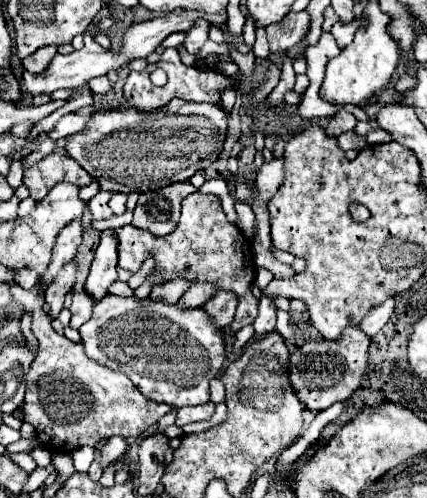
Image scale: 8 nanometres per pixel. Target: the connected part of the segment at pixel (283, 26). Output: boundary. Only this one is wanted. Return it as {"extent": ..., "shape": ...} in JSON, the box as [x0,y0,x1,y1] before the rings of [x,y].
{"extent":[266,11,310,55],"shape":[[[290,11],[290,15],[286,15],[282,21],[268,25],[266,37],[270,43],[270,53],[284,55],[290,47],[294,47],[304,39],[308,25],[310,25],[310,17],[306,11],[300,13]]]}

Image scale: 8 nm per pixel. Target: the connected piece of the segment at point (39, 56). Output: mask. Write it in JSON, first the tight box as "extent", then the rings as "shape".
{"extent":[22,47,56,71],"shape":[[[40,47],[38,51],[34,51],[30,57],[26,57],[22,63],[24,63],[24,69],[26,71],[42,71],[42,67],[48,67],[50,59],[56,55],[56,47]]]}

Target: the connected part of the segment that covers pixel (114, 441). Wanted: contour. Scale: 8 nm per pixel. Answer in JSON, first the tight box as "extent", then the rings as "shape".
{"extent":[102,436,126,469],"shape":[[[113,436],[102,447],[102,469],[106,469],[112,461],[118,460],[126,451],[126,441],[120,436]]]}

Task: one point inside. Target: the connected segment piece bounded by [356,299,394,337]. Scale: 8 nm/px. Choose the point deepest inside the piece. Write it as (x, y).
(377, 317)

